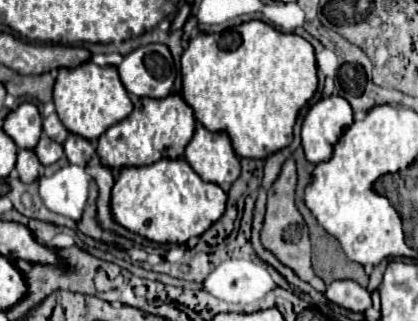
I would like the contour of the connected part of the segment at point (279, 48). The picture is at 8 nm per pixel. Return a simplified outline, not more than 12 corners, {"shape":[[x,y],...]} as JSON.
{"shape":[[198,34],[182,94],[238,158],[292,142],[318,88],[302,36]]}

